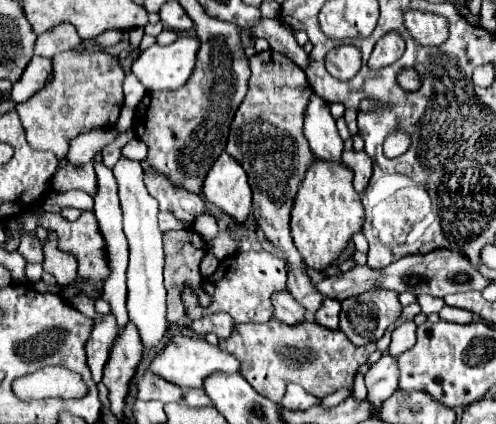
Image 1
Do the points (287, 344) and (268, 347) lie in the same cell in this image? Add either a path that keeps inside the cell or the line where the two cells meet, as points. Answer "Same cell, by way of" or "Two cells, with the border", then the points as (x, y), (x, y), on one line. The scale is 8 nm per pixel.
Same cell, by way of (277, 343)

